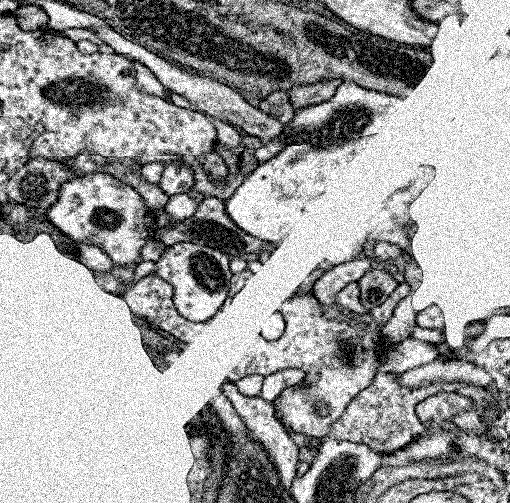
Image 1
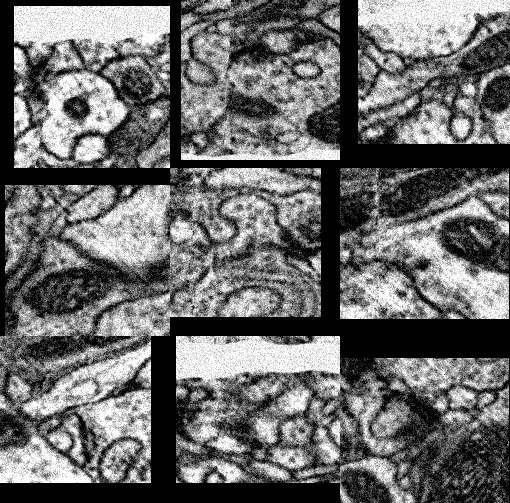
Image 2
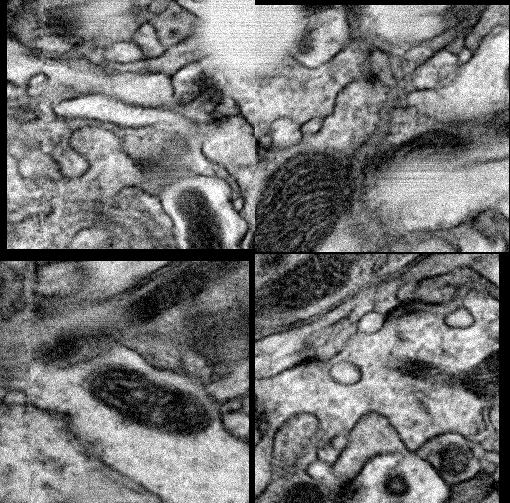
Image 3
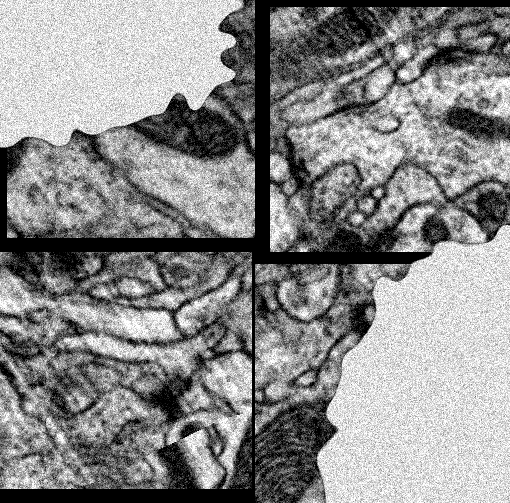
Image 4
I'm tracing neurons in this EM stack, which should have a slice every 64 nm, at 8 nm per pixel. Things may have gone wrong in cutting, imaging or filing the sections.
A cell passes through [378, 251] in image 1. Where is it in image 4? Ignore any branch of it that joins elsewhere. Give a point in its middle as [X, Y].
[37, 178]

